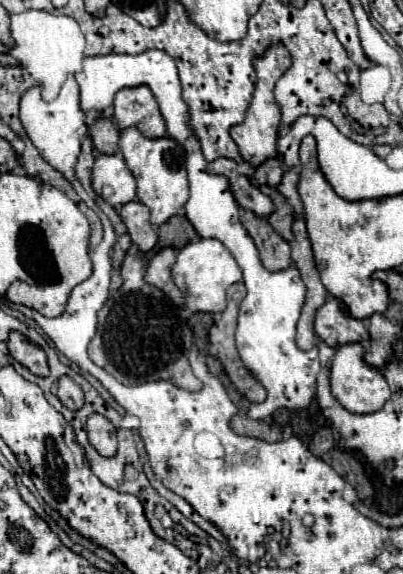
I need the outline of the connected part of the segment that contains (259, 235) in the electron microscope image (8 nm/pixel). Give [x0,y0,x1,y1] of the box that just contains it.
[242,211,292,271]

